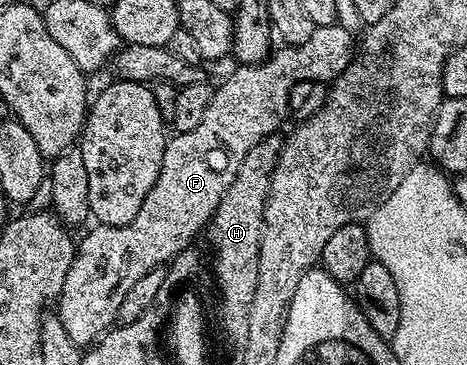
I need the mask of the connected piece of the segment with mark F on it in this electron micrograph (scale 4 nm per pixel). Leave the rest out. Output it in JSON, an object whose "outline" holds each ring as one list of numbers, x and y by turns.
{"outline":[[336,23,331,26,323,26,322,28,314,27,311,38,307,38,307,42,278,47,276,51,259,64,243,64,234,67,234,72,231,73,221,85,216,85,216,87,213,88,211,106,207,106,202,120,199,121,199,126,195,126,195,130,178,132,170,135,168,139,166,139,165,149,163,150,163,166,159,170,159,178,155,178,155,186,151,186,147,198,143,198,143,206,139,206,139,214,135,214,135,218,131,218,129,224,124,224,118,228,115,226,107,226,106,224,97,224,93,226,93,229,91,229,82,240,79,240,79,243,76,245,73,261,67,270,67,278,63,282,63,290,55,304,55,307,57,307,55,308,56,315,61,317,63,330,67,330,67,338,71,338,71,342,78,346,92,345,102,333,114,327,119,312,119,305,123,302,127,290,131,290,131,286,135,286,135,282,139,282,139,278,143,278,143,274,147,274,147,270,155,270,156,268,168,265,173,257,179,255,184,248,190,247,191,242,193,242,193,239,197,236,197,231,199,231,200,228,202,231,202,229,208,225,209,219,213,217,213,211,219,206,219,202,223,198,227,186,231,186,231,182,235,182,235,174,239,170,243,158,247,158,247,150,251,150,251,146,263,142,263,138,274,135,274,133,278,131,277,127,284,122,285,116,288,117,290,115,289,95,294,86,304,80,315,80,318,82,332,82,336,80,337,77,343,74,343,70,347,70,347,66,353,62,355,55,355,40,353,44,353,39,355,39,355,33,344,28,342,24]]}

